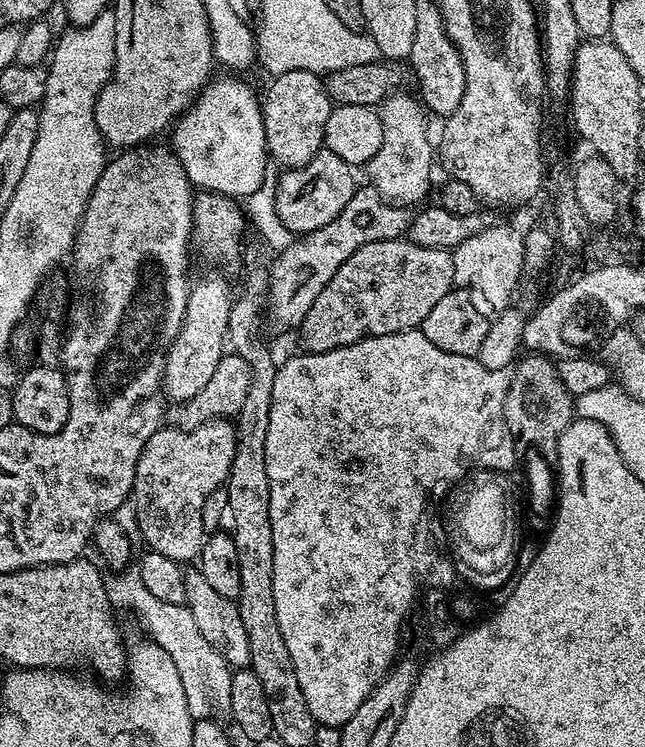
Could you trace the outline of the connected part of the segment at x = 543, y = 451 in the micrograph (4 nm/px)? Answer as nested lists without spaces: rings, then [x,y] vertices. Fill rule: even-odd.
[[[543,354],[521,355],[511,369],[511,373],[512,381],[510,382],[510,390],[506,394],[506,406],[504,407],[506,426],[510,430],[510,434],[517,441],[523,442],[525,440],[525,445],[539,451],[541,457],[555,457],[556,439],[560,437],[562,430],[566,430],[566,426],[570,426],[570,422],[574,419],[573,396],[568,393],[566,386],[562,386],[562,378],[558,378],[556,364]]]

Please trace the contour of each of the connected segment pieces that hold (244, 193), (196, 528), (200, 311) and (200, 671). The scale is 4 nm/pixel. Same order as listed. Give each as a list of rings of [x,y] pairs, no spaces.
[[[236,74],[224,75],[228,76],[222,77],[221,80],[209,80],[198,99],[192,103],[192,107],[176,121],[170,132],[170,147],[182,162],[193,189],[217,192],[233,198],[247,198],[266,183],[267,176],[264,175],[268,172],[268,164],[270,165],[264,133],[264,110],[261,97],[252,93],[251,86],[244,78]]]
[[[231,419],[211,420],[198,426],[193,432],[186,432],[179,426],[161,426],[158,431],[142,446],[138,466],[134,474],[134,486],[131,499],[137,512],[137,522],[143,543],[158,554],[177,562],[195,561],[199,557],[206,539],[202,526],[202,502],[206,497],[221,487],[230,474],[230,462],[234,462],[236,453],[236,426]]]
[[[208,276],[191,285],[188,290],[188,301],[186,302],[186,314],[182,326],[178,330],[178,336],[174,343],[168,348],[168,357],[164,367],[164,387],[162,389],[165,397],[172,400],[176,406],[182,406],[206,382],[218,366],[218,362],[226,355],[226,341],[228,338],[228,323],[230,322],[230,310],[234,292],[228,289],[228,284],[220,276]]]
[[[138,562],[122,572],[103,573],[103,585],[106,589],[107,600],[113,609],[120,610],[128,606],[144,618],[144,624],[151,636],[151,641],[162,646],[174,661],[174,666],[181,675],[182,686],[186,693],[186,702],[194,720],[211,719],[220,711],[229,709],[230,682],[232,681],[231,667],[220,654],[210,646],[195,625],[194,614],[188,606],[172,602],[159,601],[143,585],[141,566]]]

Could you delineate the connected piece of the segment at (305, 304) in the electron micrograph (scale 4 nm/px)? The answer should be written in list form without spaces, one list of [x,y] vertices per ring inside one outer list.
[[[373,186],[357,187],[350,202],[346,202],[346,210],[342,210],[334,222],[326,222],[326,226],[318,230],[303,233],[293,239],[291,246],[275,253],[276,261],[271,261],[268,270],[267,319],[269,316],[276,328],[299,329],[310,306],[314,306],[314,298],[322,294],[326,282],[338,274],[338,266],[342,266],[354,250],[362,250],[362,246],[370,242],[399,240],[411,226],[412,216],[407,207],[387,202]]]

